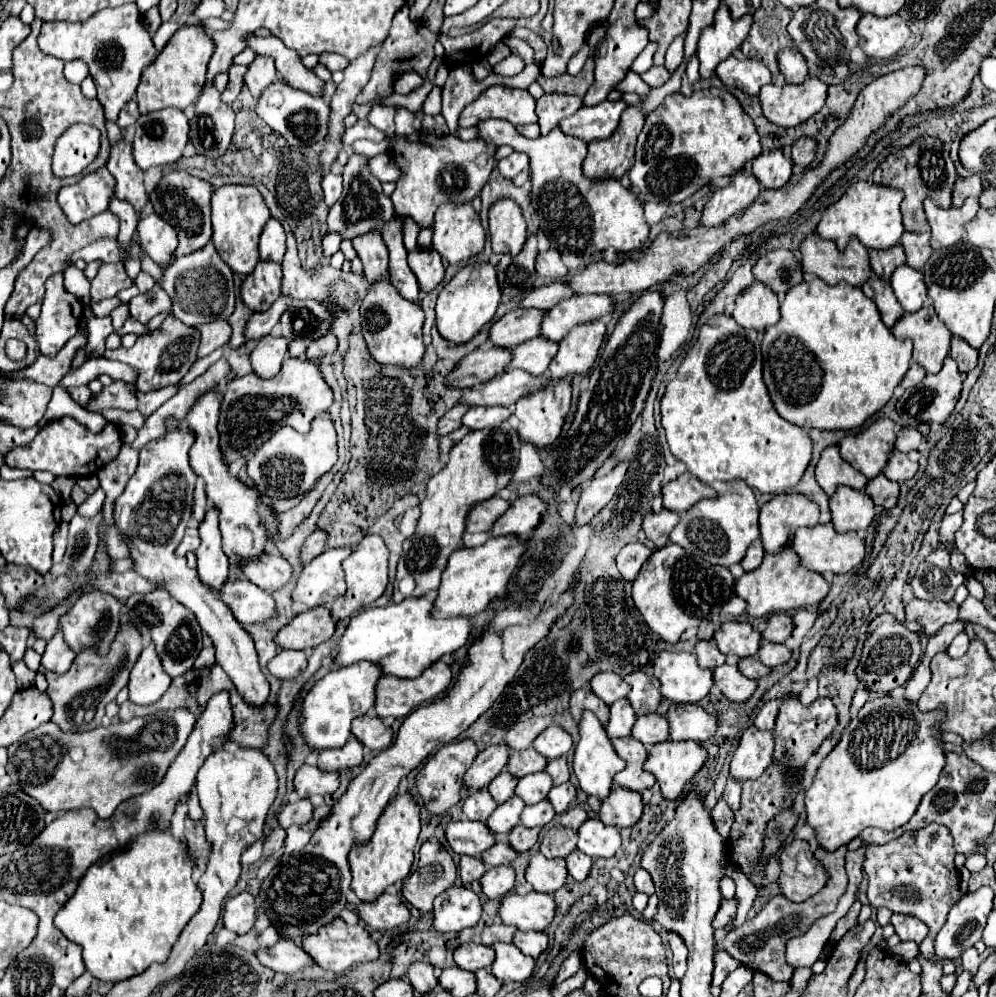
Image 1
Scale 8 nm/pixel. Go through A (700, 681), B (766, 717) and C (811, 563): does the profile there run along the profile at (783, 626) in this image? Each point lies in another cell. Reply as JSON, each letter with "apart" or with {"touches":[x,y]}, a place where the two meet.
{"A":"apart","B":"apart","C":"apart"}

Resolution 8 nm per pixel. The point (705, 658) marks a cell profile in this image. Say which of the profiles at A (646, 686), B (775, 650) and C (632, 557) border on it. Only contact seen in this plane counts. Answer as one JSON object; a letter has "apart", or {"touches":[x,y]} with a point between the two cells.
{"A":"apart","B":"apart","C":"apart"}

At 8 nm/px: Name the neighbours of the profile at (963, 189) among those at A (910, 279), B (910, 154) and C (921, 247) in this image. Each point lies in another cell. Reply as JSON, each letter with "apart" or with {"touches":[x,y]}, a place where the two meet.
{"A":"apart","B":{"touches":[953,190]},"C":"apart"}

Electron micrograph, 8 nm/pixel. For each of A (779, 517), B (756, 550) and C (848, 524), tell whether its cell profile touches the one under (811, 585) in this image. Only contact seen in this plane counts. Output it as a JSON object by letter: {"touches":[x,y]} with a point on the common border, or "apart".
{"A":{"touches":[776,551]},"B":{"touches":[759,566]},"C":"apart"}

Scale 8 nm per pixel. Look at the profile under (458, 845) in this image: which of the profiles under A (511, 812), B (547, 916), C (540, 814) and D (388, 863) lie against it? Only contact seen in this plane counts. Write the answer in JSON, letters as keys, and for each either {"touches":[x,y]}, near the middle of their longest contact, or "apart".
{"A":{"touches":[490,829]},"B":"apart","C":"apart","D":"apart"}

